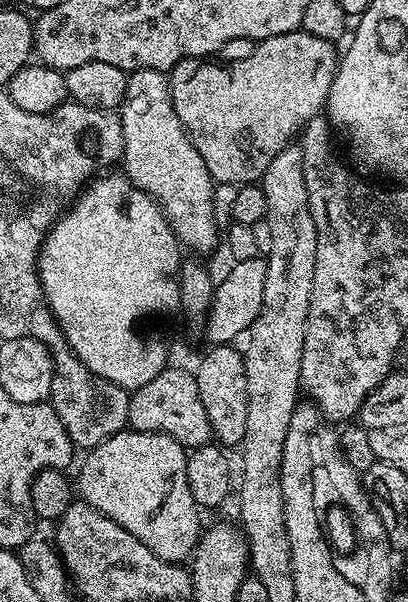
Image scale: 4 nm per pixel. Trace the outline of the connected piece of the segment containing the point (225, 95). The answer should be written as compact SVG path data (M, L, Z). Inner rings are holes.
M303 28L282 36L270 36L256 42L254 52L241 62L221 62L203 58L183 58L173 66L168 79L174 112L184 126L188 139L206 160L206 168L217 183L256 184L261 181L274 156L282 152L304 129L310 119L325 109L330 84L338 69L338 50L322 36L310 36Z

